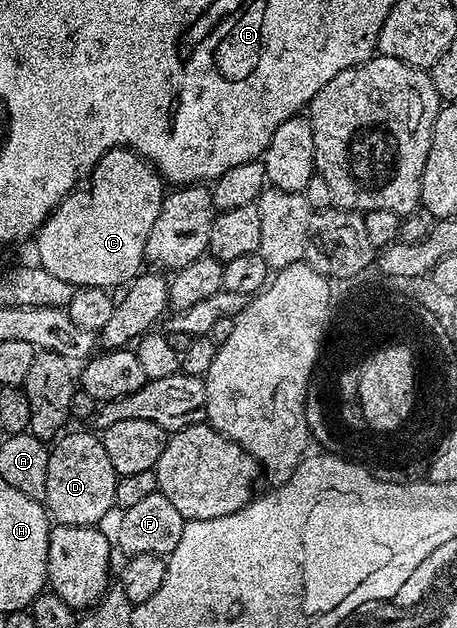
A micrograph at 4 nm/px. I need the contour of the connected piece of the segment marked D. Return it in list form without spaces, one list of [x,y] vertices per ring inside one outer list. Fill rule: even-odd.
[[[70,431],[61,434],[51,444],[46,469],[46,493],[42,502],[56,523],[94,527],[103,524],[108,510],[116,507],[118,476],[114,465],[110,465],[110,457],[99,434]]]

